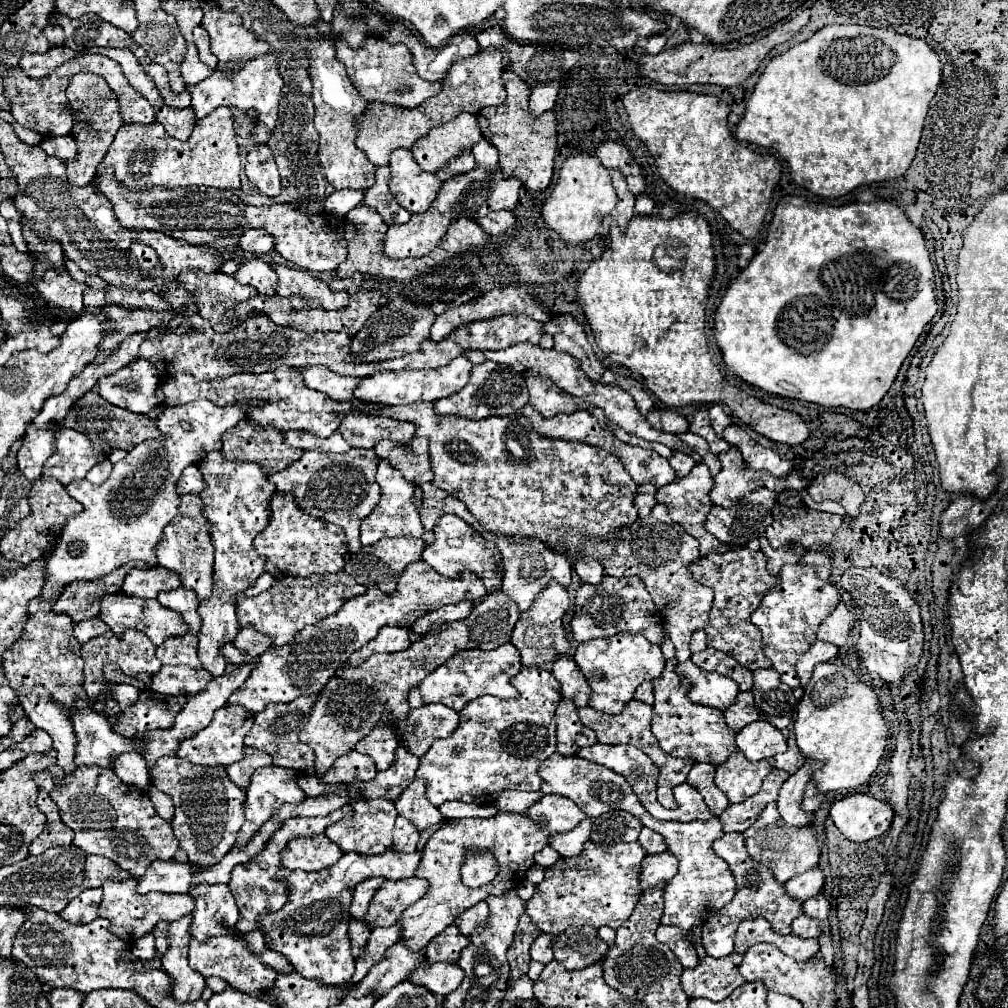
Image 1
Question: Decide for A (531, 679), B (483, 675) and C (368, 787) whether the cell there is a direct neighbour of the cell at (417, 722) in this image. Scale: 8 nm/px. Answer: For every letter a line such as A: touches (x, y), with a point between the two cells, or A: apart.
A: touches (443, 738)
B: touches (444, 704)
C: touches (410, 751)

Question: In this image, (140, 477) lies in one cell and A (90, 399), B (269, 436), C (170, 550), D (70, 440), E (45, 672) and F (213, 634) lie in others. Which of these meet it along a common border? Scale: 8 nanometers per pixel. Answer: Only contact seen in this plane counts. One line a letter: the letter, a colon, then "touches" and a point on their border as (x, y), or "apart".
A: touches (151, 439)
B: touches (227, 430)
C: touches (164, 529)
D: touches (75, 480)
E: touches (45, 600)
F: touches (210, 451)

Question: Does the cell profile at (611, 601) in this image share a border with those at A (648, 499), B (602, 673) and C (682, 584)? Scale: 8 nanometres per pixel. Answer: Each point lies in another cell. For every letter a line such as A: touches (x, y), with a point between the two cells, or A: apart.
A: apart
B: touches (623, 632)
C: touches (646, 590)

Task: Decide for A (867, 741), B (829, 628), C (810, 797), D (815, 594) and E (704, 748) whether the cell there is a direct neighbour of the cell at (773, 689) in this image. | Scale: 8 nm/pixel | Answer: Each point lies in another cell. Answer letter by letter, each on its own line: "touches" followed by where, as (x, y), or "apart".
A: touches (795, 712)
B: apart
C: apart
D: touches (780, 679)
E: apart

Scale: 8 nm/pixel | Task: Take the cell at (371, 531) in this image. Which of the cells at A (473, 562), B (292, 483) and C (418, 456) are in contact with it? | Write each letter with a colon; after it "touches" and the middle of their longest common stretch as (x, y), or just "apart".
A: touches (434, 538)
B: touches (374, 507)
C: touches (399, 471)

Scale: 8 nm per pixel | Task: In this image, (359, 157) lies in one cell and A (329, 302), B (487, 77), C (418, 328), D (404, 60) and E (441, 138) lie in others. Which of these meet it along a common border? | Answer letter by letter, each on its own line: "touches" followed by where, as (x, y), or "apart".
A: apart
B: touches (360, 148)
C: apart
D: touches (347, 74)
E: apart

